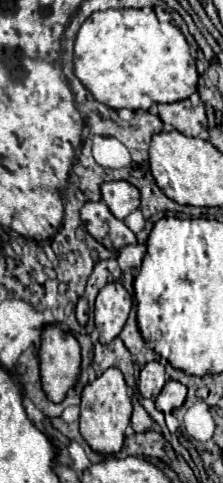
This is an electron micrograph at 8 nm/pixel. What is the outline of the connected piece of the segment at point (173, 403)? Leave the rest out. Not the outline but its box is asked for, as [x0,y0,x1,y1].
[156,380,186,414]

